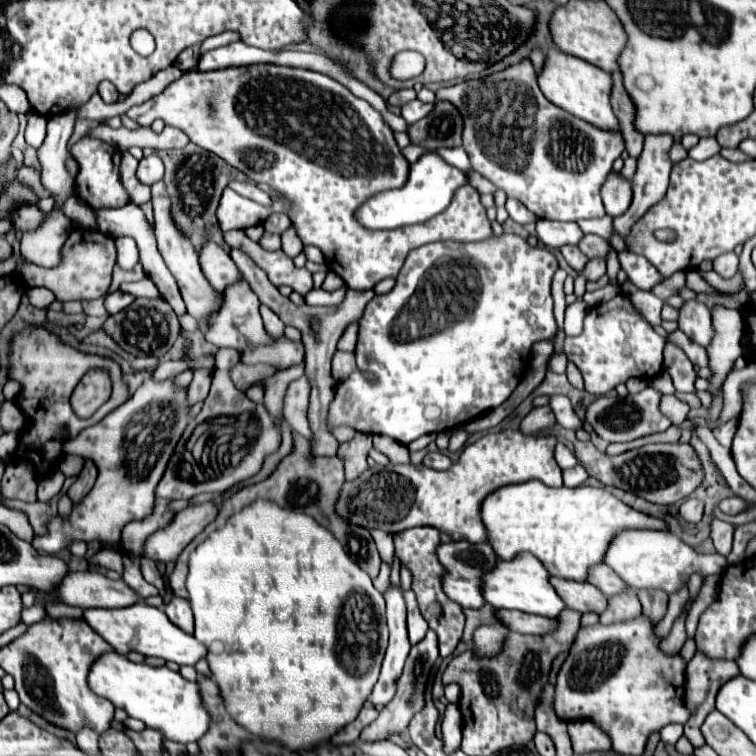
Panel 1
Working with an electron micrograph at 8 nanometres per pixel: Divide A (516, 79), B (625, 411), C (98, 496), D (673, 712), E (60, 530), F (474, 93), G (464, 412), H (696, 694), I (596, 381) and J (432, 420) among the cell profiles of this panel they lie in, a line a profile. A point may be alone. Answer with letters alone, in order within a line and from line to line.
A F
B
C E
D
G J
H
I

